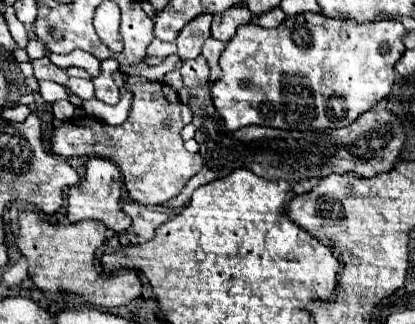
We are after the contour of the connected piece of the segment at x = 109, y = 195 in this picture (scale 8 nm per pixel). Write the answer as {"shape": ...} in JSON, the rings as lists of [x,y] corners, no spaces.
{"shape":[[[89,157],[87,159],[87,175],[85,181],[70,188],[67,194],[67,219],[71,223],[83,219],[97,219],[103,221],[109,229],[123,233],[131,225],[131,217],[125,215],[121,209],[121,173],[119,167],[103,157]]]}

